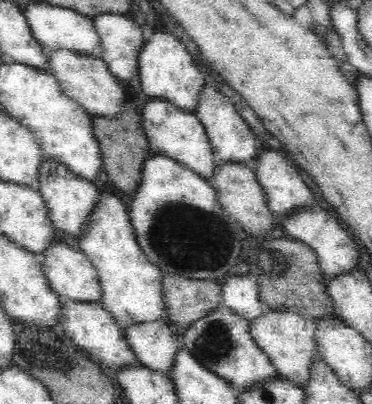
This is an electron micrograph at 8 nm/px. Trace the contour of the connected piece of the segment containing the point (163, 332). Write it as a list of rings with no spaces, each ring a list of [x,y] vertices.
[[[164,319],[142,320],[121,326],[123,337],[136,361],[152,370],[166,370],[169,373],[174,353],[182,340],[170,332]]]

